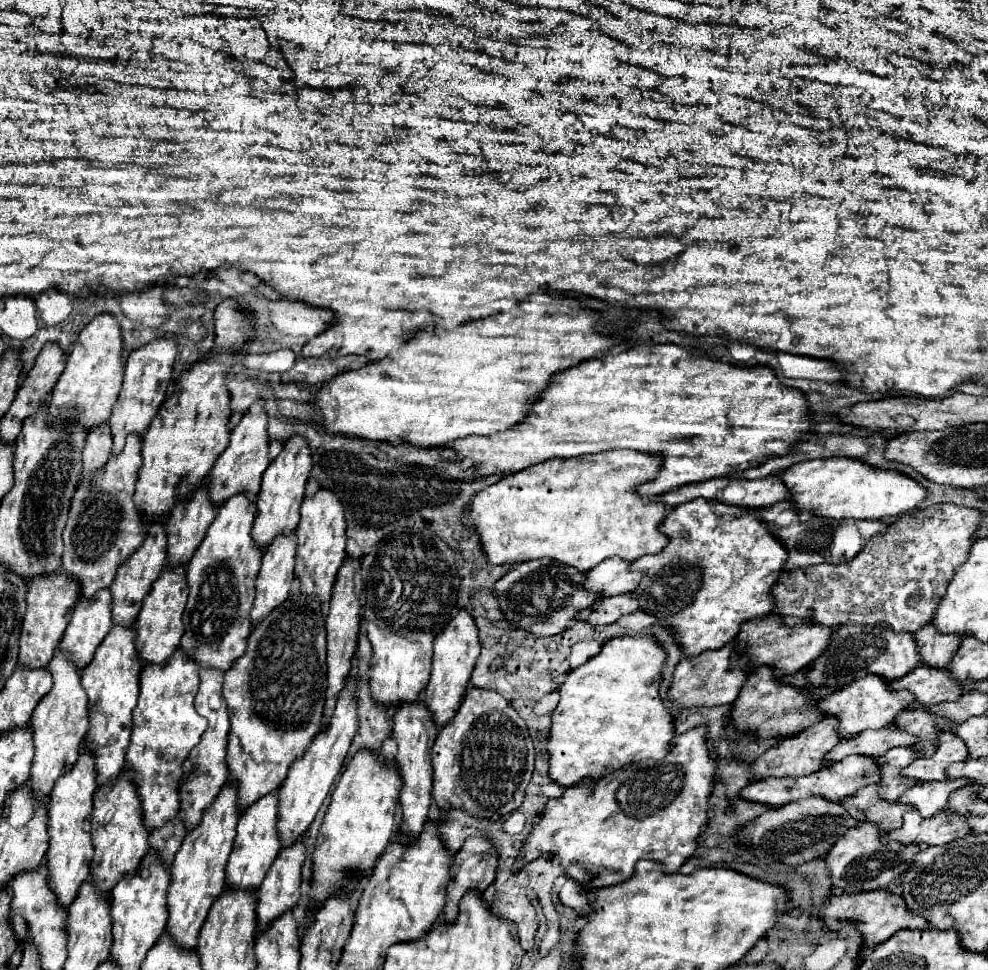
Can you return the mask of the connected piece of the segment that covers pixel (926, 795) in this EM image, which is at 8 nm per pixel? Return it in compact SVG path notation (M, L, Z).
M958 778L958 780L944 780L944 782L918 782L910 792L902 794L898 802L902 804L912 804L918 808L918 812L928 818L934 816L936 812L944 810L948 806L948 798L954 790L962 788L968 784L968 780Z

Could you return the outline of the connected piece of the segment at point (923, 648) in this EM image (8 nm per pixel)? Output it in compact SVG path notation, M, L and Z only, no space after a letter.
M932 622L914 632L914 638L924 664L936 668L946 668L962 644L960 634L942 634Z

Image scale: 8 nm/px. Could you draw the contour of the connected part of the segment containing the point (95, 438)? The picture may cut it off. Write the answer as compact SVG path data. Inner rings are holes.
M102 422L96 428L90 430L88 438L86 438L86 448L84 448L84 468L82 468L82 476L90 476L96 468L100 468L100 464L104 464L104 460L108 460L112 452L112 434L110 434L110 424Z

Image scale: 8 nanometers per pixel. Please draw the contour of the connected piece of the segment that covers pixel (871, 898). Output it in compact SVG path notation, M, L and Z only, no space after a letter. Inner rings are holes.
M872 890L872 892L860 892L860 894L834 894L830 900L828 900L828 906L824 906L820 910L820 916L824 918L826 926L830 930L840 930L840 922L854 922L858 926L858 930L862 932L864 936L864 946L870 948L874 944L880 944L884 940L888 940L894 932L902 930L902 928L918 928L918 930L928 930L930 924L926 918L914 914L902 896L896 896L888 890Z

